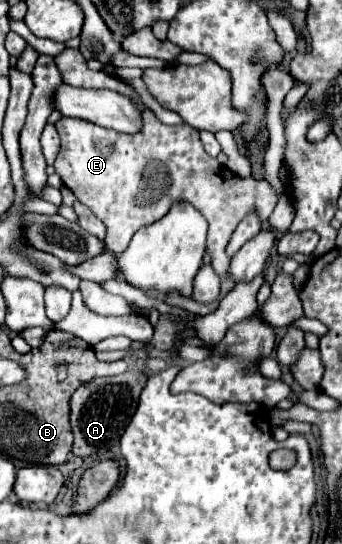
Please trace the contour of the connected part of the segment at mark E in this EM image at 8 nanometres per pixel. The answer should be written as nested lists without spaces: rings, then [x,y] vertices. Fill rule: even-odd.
[[[65,49],[55,57],[63,79],[73,87],[85,89],[115,89],[133,97],[143,111],[143,129],[137,135],[115,133],[111,129],[103,129],[99,125],[91,125],[89,121],[75,117],[62,117],[55,123],[61,140],[61,150],[54,161],[55,173],[61,177],[63,185],[69,187],[79,201],[83,201],[107,227],[107,249],[121,255],[131,237],[145,225],[159,221],[175,201],[189,201],[195,209],[203,213],[209,221],[207,235],[207,251],[213,257],[213,269],[221,277],[221,295],[211,303],[197,303],[192,297],[184,297],[177,291],[162,296],[163,300],[173,306],[181,307],[191,313],[207,315],[217,309],[219,301],[233,289],[235,281],[229,277],[229,261],[225,247],[229,243],[231,233],[237,223],[251,211],[257,209],[263,221],[269,219],[275,209],[279,195],[267,181],[257,181],[253,177],[241,179],[229,169],[225,171],[217,159],[205,153],[203,143],[199,139],[199,131],[189,125],[163,125],[145,105],[137,99],[133,89],[119,79],[107,75],[105,71],[87,69],[85,57],[79,49]],[[141,185],[145,185],[145,195],[141,193]]]

